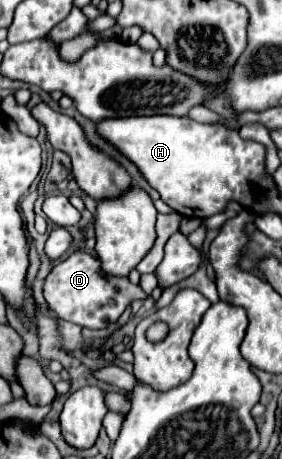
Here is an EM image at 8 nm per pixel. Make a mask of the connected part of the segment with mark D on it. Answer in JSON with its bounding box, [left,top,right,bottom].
[44,250,146,328]

